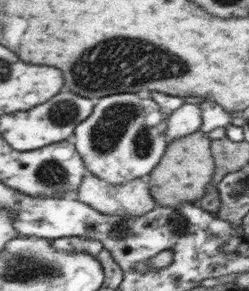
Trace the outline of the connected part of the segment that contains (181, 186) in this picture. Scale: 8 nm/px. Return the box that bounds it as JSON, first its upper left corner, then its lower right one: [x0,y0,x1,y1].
[148,129,216,207]

